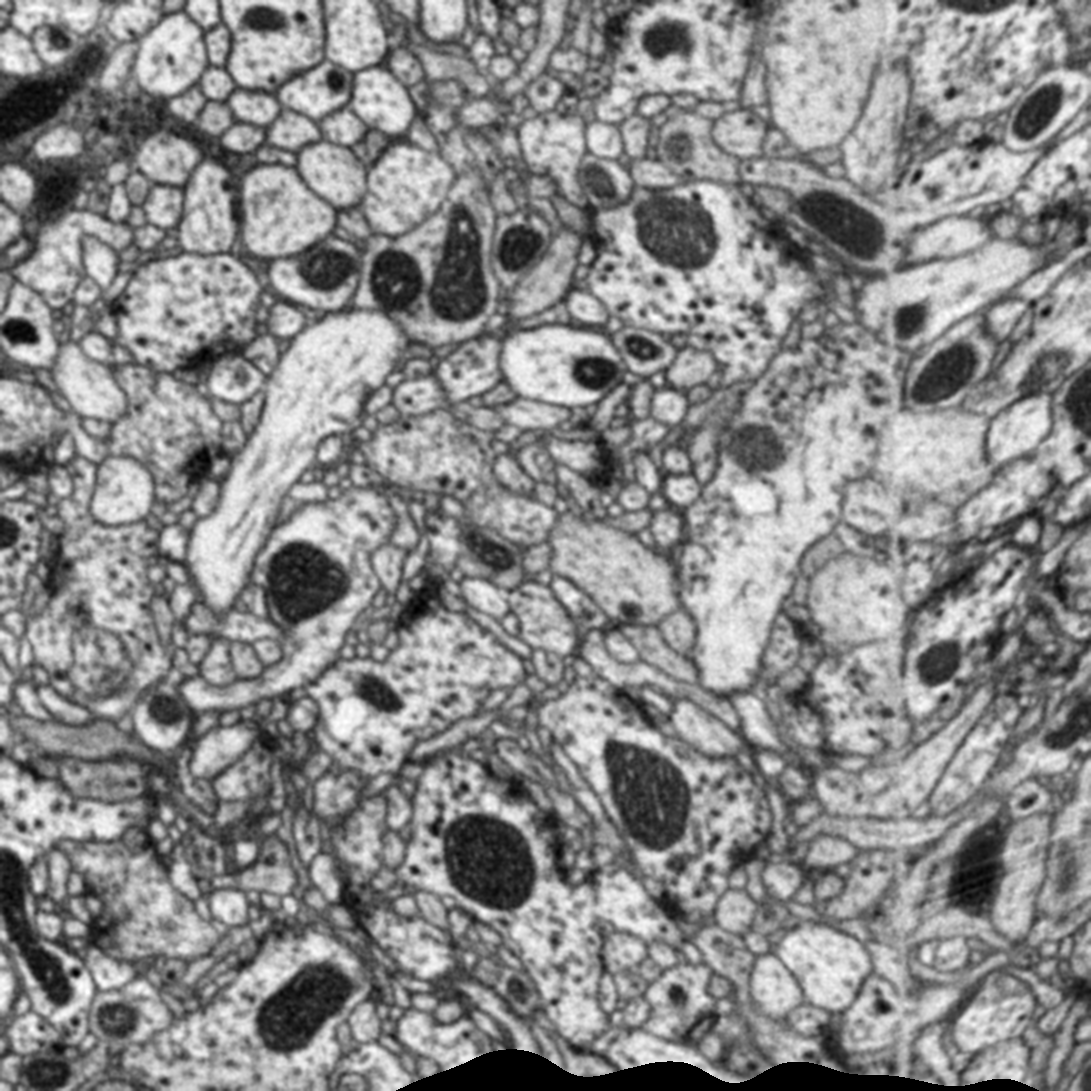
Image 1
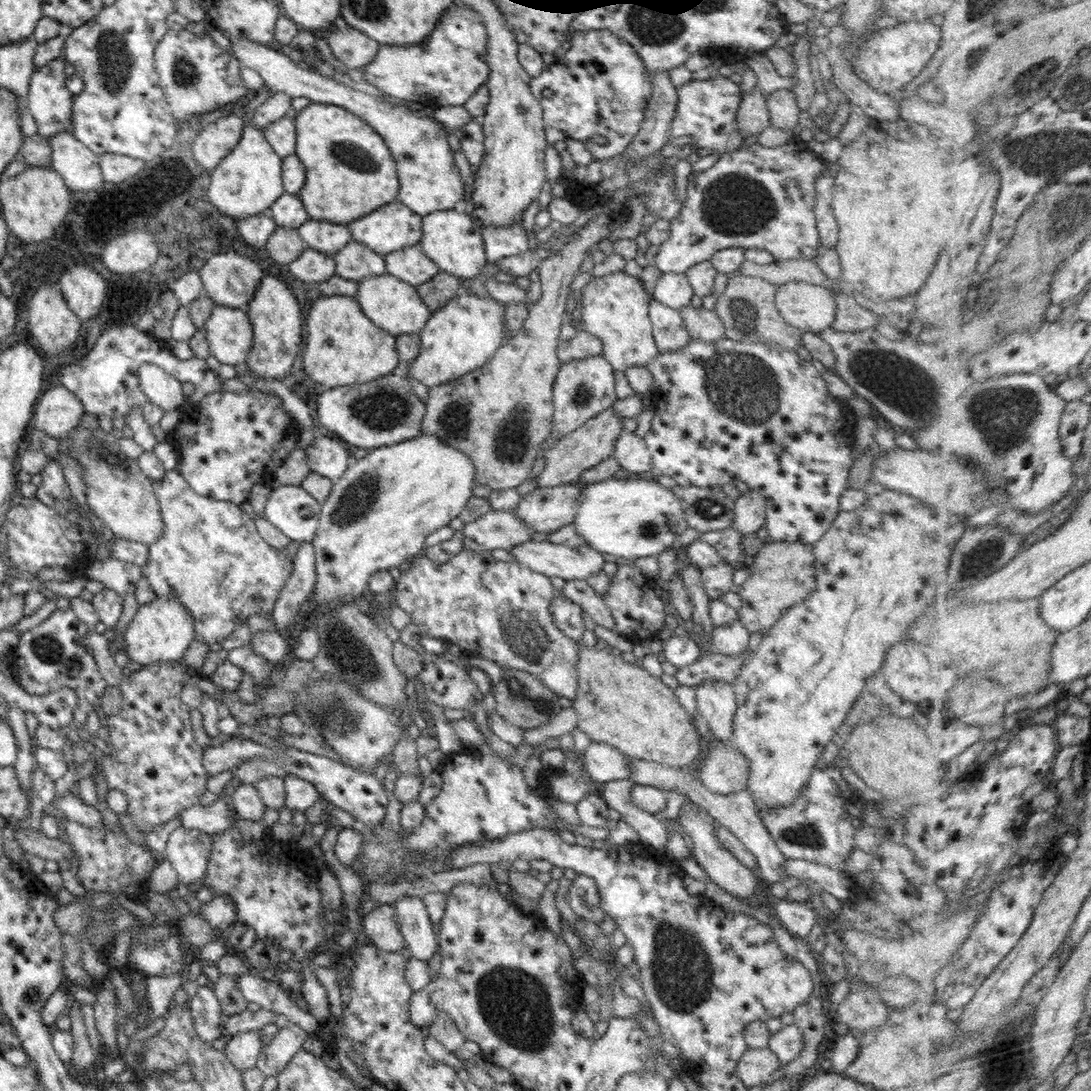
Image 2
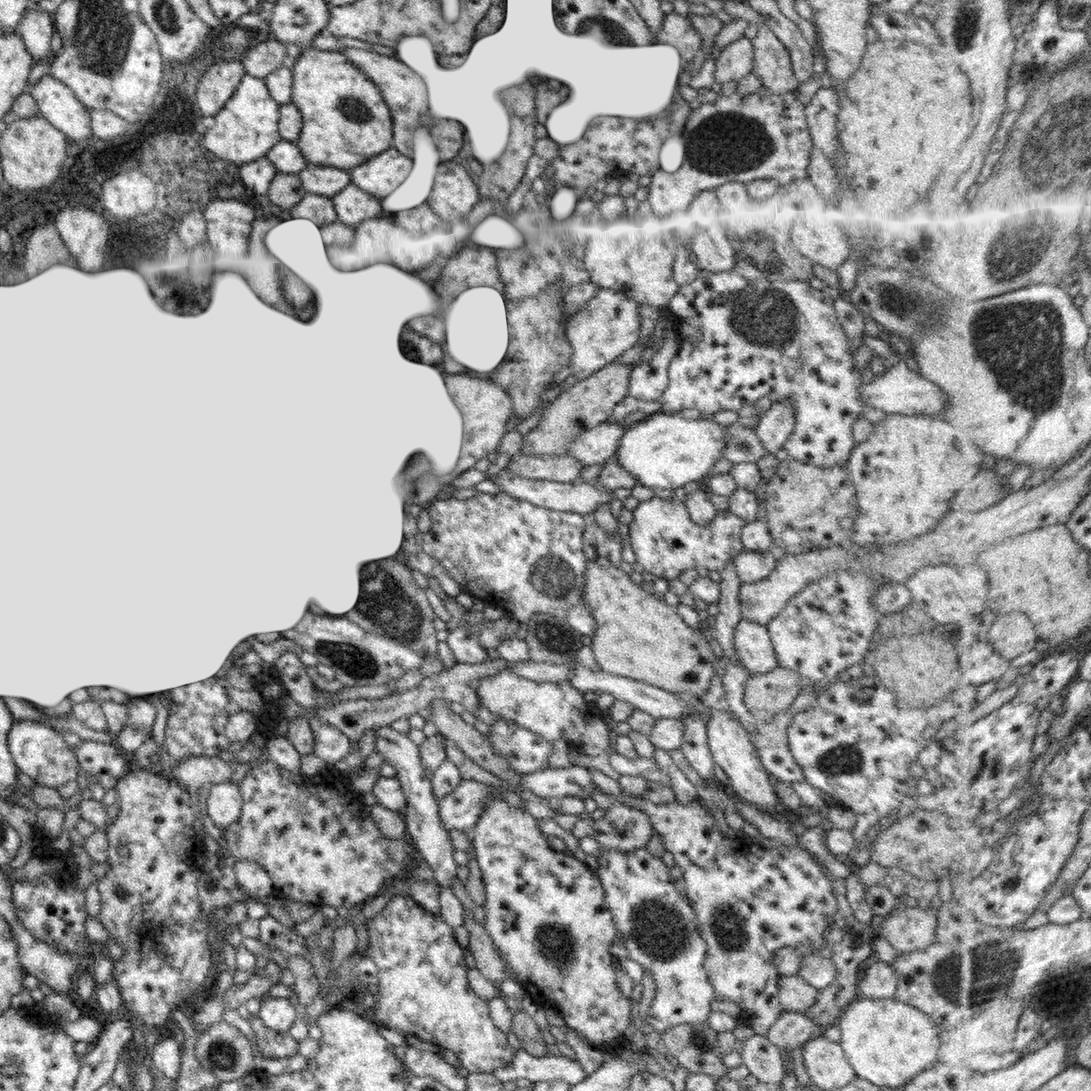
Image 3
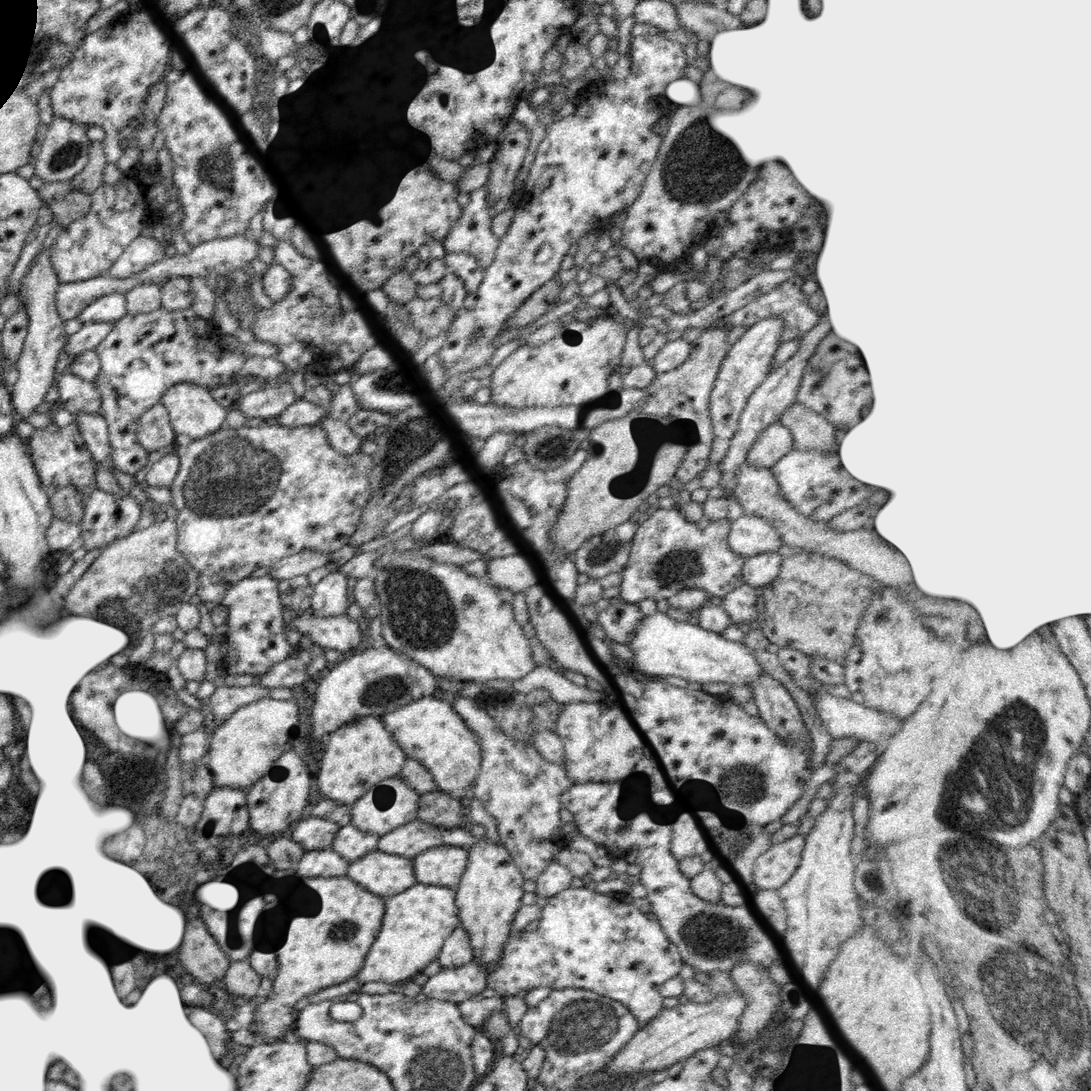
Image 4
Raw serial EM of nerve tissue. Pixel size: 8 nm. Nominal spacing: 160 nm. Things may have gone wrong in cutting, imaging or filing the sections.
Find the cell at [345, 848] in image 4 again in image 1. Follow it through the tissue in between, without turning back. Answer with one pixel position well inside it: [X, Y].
[291, 131]

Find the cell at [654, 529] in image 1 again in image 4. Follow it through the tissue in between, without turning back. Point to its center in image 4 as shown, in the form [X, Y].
[774, 443]

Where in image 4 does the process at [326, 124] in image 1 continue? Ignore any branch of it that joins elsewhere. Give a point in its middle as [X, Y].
[408, 840]

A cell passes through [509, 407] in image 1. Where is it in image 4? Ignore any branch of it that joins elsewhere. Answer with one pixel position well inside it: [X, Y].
[520, 573]

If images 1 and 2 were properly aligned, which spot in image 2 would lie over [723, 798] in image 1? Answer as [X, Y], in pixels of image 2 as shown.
[750, 960]

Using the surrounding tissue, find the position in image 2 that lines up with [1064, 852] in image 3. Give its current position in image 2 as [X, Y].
[1026, 929]

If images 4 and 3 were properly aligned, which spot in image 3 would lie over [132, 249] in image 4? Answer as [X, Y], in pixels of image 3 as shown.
[83, 758]

